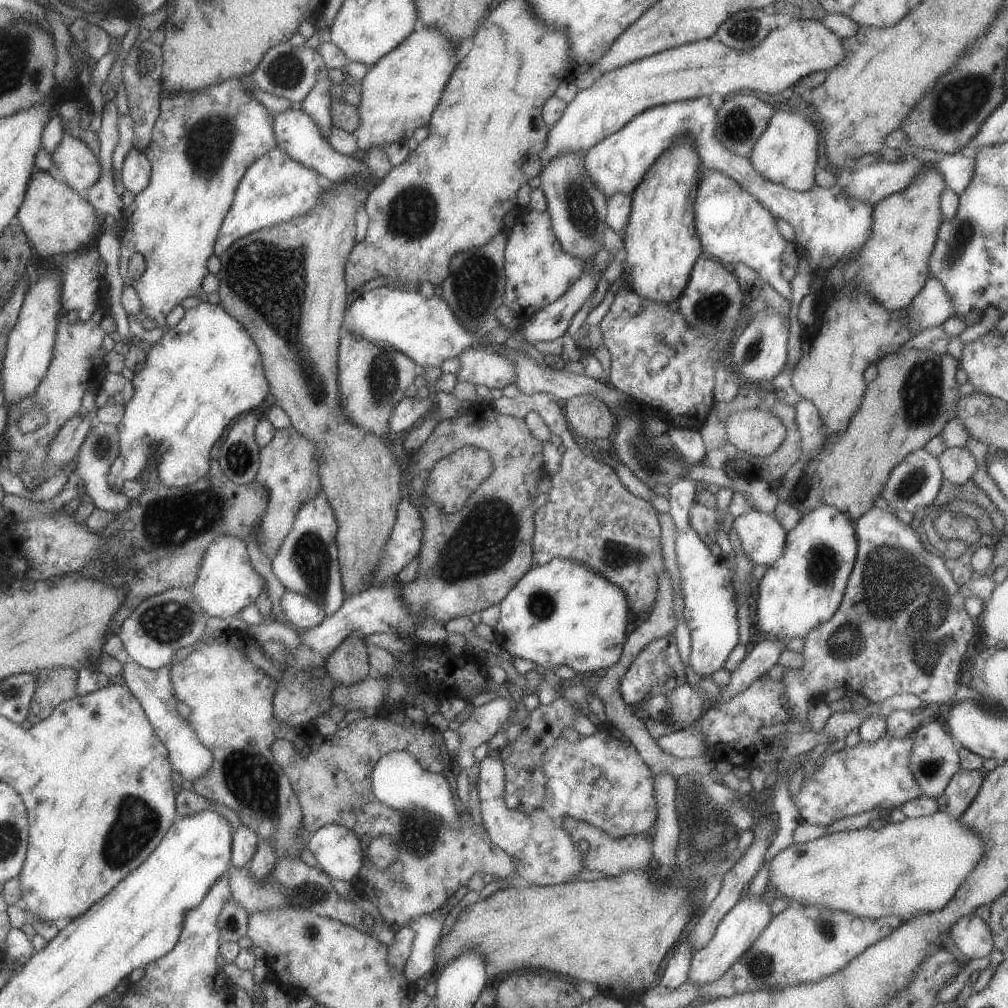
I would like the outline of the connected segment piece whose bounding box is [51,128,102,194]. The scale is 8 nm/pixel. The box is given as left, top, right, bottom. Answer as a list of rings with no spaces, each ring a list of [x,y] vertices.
[[[64,128],[64,138],[52,152],[55,167],[62,172],[66,185],[84,193],[102,178],[99,158],[84,141],[74,138],[74,134]]]

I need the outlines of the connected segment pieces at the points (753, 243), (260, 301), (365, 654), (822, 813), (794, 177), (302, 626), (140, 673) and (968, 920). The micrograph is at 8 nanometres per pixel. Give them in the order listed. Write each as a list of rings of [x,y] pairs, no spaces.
[[[702,162],[698,164],[698,168],[700,178],[694,202],[694,218],[703,255],[716,259],[729,269],[739,263],[746,265],[748,269],[756,271],[783,298],[791,301],[791,283],[781,276],[781,256],[787,241],[778,230],[774,214],[728,174],[706,168]]]
[[[358,180],[334,185],[333,189],[326,190],[326,194],[318,198],[318,204],[308,214],[240,238],[219,255],[222,267],[217,275],[220,284],[219,304],[242,324],[254,340],[277,405],[290,417],[291,427],[306,440],[314,442],[318,448],[318,474],[338,526],[336,543],[342,583],[347,595],[372,580],[372,574],[378,568],[384,546],[396,524],[397,509],[402,502],[400,458],[394,456],[392,448],[386,446],[380,436],[352,424],[342,412],[340,404],[339,332],[351,301],[346,292],[344,266],[358,242],[354,238],[357,215],[364,205],[354,196],[354,192],[359,191],[366,200],[369,191]]]
[[[352,632],[330,654],[326,662],[325,671],[334,676],[334,682],[342,686],[354,686],[356,682],[362,682],[369,678],[369,645],[364,640],[365,635],[360,632]]]
[[[886,732],[874,744],[860,740],[854,748],[846,745],[842,750],[826,756],[823,764],[816,766],[812,776],[802,782],[798,792],[790,796],[800,812],[800,823],[828,827],[842,818],[873,809],[892,811],[910,800],[923,797],[910,770],[912,748],[914,742],[911,734],[902,738]]]
[[[775,112],[768,122],[764,134],[758,138],[751,156],[750,163],[766,180],[786,188],[806,192],[816,185],[815,172],[818,164],[818,124],[813,123],[804,114],[792,112]]]
[[[286,590],[282,596],[281,603],[285,618],[290,622],[291,627],[297,631],[314,628],[314,626],[322,624],[326,619],[324,610],[316,602],[312,602],[310,598],[306,598],[300,592]]]
[[[128,660],[123,665],[122,678],[126,681],[125,686],[140,702],[146,717],[152,724],[154,734],[166,746],[173,769],[179,772],[184,780],[192,783],[204,778],[204,776],[208,776],[213,764],[213,754],[206,749],[206,746],[202,745],[196,732],[194,732],[194,728],[190,726],[190,722],[184,719],[176,710],[176,704],[178,704],[179,700],[176,699],[174,690],[172,690],[170,666],[162,666],[158,670],[152,670]]]
[[[976,913],[958,918],[950,928],[950,935],[962,956],[968,960],[984,958],[995,950],[990,926]]]

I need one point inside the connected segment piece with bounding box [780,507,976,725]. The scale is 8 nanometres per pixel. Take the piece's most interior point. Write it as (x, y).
(901, 627)

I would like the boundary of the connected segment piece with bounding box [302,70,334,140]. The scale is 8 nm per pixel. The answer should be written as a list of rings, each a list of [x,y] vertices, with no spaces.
[[[322,70],[322,72],[318,74],[318,80],[316,80],[312,92],[302,101],[304,112],[316,122],[316,126],[318,126],[322,138],[326,138],[326,140],[328,140],[330,130],[334,128],[330,111],[332,103],[330,84],[331,81],[328,70]]]

